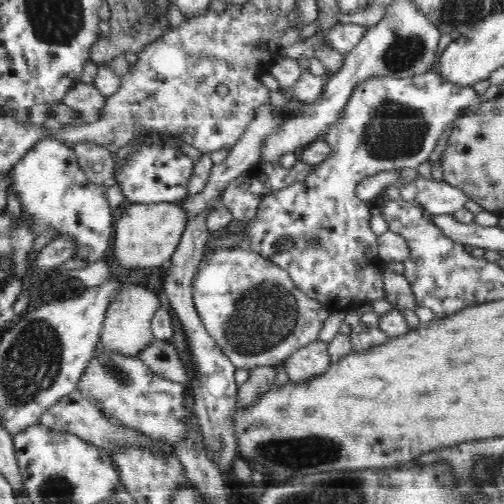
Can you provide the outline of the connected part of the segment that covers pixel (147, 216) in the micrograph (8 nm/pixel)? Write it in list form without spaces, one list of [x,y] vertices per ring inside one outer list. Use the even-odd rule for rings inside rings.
[[[126,203],[116,217],[113,255],[114,260],[126,269],[166,267],[178,248],[188,222],[178,203]]]

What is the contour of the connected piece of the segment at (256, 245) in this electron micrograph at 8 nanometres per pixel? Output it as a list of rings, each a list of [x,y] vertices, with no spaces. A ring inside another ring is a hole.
[[[430,70],[426,74],[418,74],[418,76],[410,76],[410,78],[394,78],[394,77],[374,77],[366,79],[360,85],[358,85],[354,92],[350,95],[346,106],[342,109],[340,119],[331,125],[326,134],[322,134],[321,139],[326,141],[326,145],[330,145],[330,151],[332,154],[328,158],[324,158],[322,164],[312,165],[312,172],[302,180],[302,182],[292,182],[290,186],[282,188],[282,190],[276,190],[272,194],[266,194],[262,200],[260,200],[260,206],[258,206],[258,212],[252,220],[244,222],[246,226],[240,233],[240,242],[236,244],[244,250],[250,250],[252,252],[260,254],[263,258],[270,259],[273,264],[280,266],[282,269],[288,271],[290,278],[294,281],[294,284],[302,291],[304,294],[316,301],[322,303],[322,305],[328,307],[328,311],[334,313],[337,311],[350,311],[351,309],[357,308],[358,306],[371,303],[373,300],[380,300],[380,298],[385,299],[385,290],[382,280],[381,270],[384,267],[384,262],[378,256],[379,246],[377,241],[377,236],[374,235],[372,229],[370,229],[370,217],[375,213],[373,204],[360,200],[356,194],[356,188],[360,181],[364,180],[366,177],[374,176],[375,174],[384,171],[393,171],[394,169],[402,168],[415,168],[422,162],[426,162],[430,158],[430,154],[434,150],[438,140],[440,140],[440,135],[446,132],[447,126],[454,122],[460,115],[472,114],[474,112],[479,112],[482,109],[482,104],[480,97],[483,94],[476,93],[474,87],[472,86],[458,86],[457,84],[452,84],[441,77],[435,70]],[[284,238],[289,238],[293,240],[294,245],[291,250],[276,251],[276,244]]]

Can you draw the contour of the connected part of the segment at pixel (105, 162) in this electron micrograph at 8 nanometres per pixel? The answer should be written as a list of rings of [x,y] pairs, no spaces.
[[[77,142],[73,146],[80,168],[90,184],[100,186],[115,172],[115,155],[94,142]]]

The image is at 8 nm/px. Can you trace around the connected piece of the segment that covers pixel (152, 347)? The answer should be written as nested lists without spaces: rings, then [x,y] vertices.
[[[155,338],[144,346],[142,352],[138,352],[138,358],[156,374],[185,387],[190,384],[184,364],[170,341]]]

